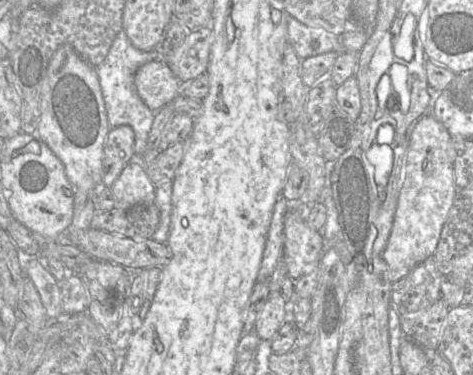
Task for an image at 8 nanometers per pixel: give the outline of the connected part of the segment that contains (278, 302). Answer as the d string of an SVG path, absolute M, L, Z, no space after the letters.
M269 292L267 301L259 312L254 332L261 341L271 341L281 325L288 320L289 305L281 292Z

